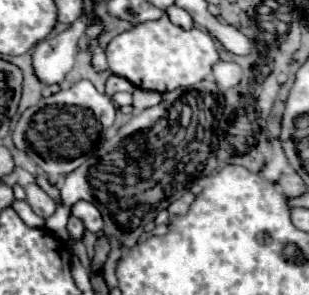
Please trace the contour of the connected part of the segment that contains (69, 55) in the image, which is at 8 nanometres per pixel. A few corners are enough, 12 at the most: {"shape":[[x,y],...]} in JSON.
{"shape":[[85,16],[35,46],[33,72],[45,86],[73,68]]}

